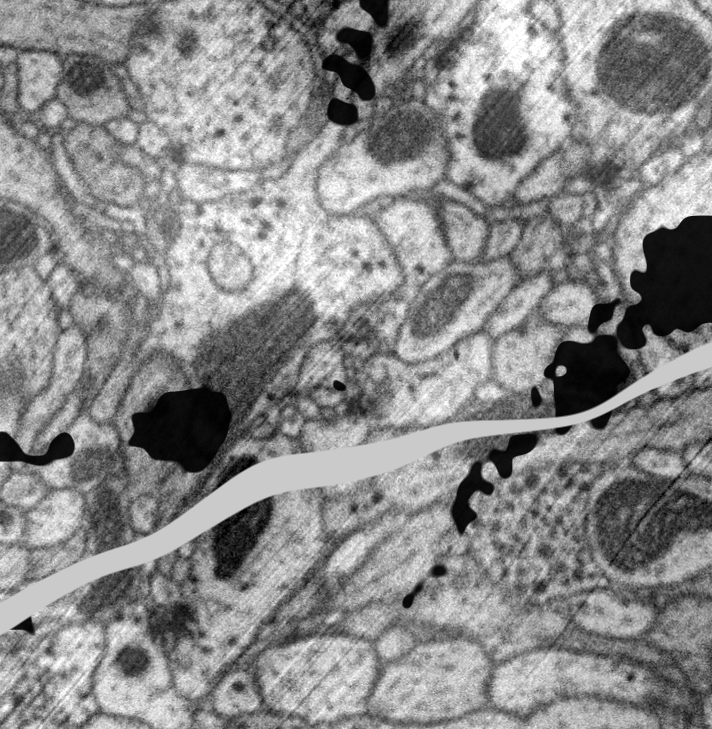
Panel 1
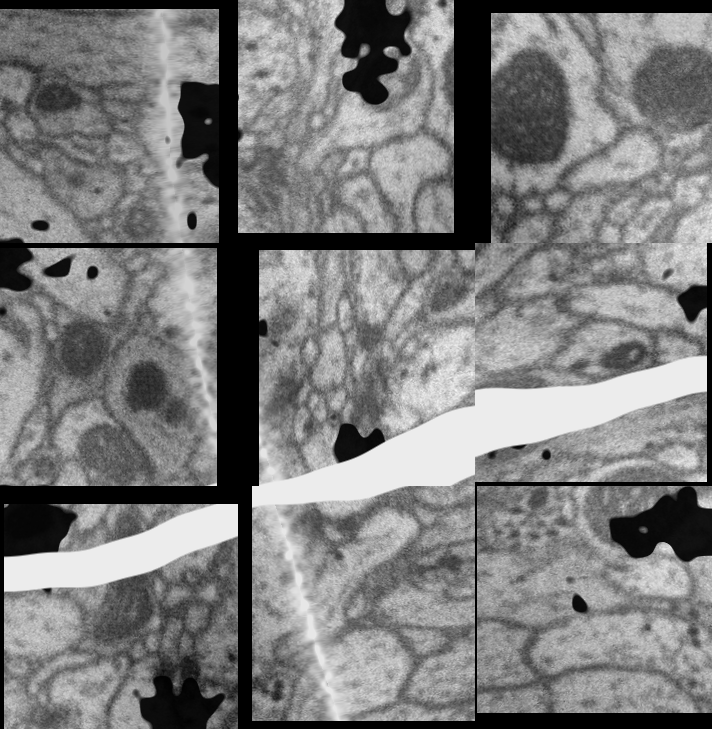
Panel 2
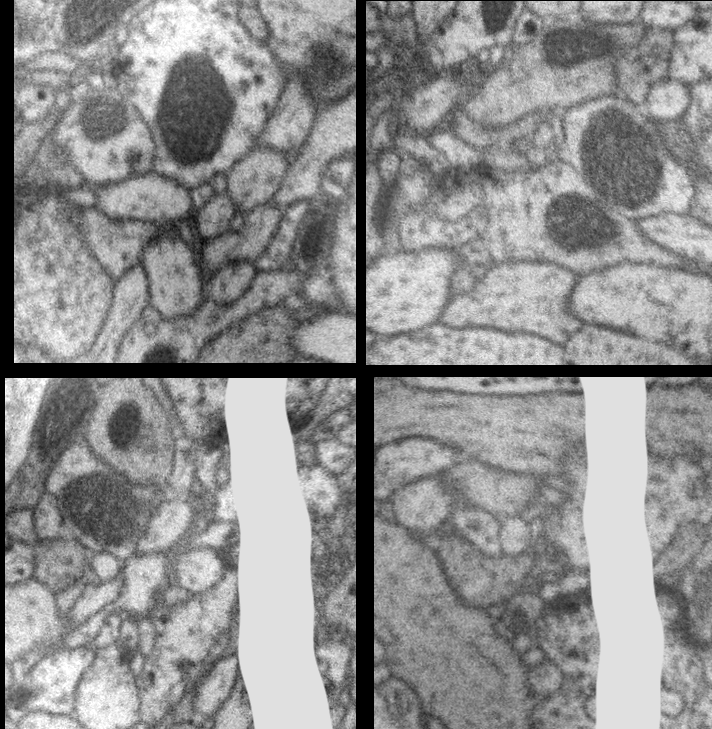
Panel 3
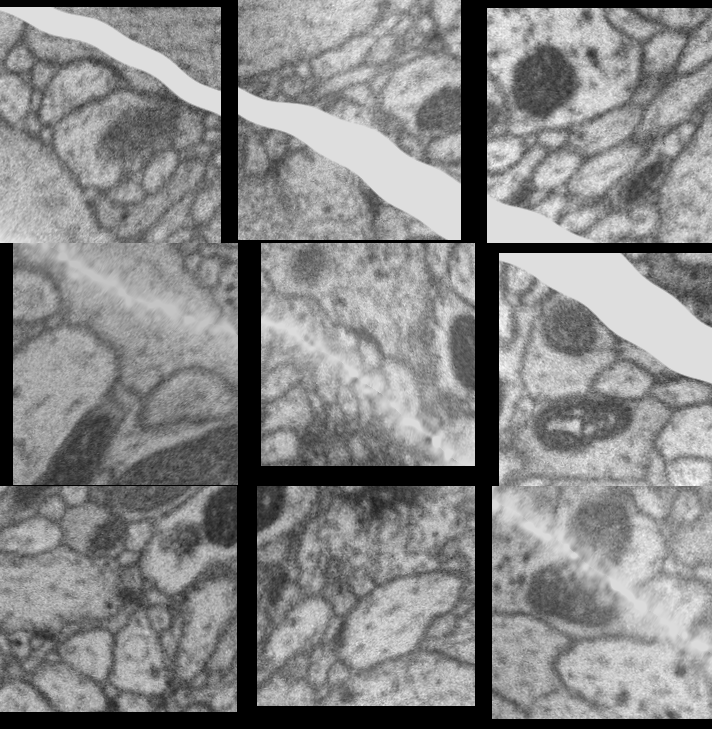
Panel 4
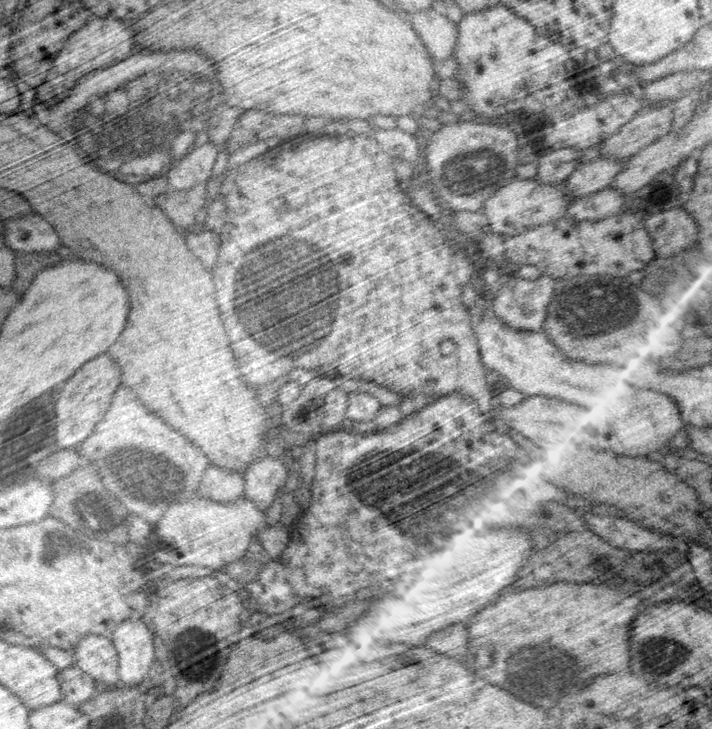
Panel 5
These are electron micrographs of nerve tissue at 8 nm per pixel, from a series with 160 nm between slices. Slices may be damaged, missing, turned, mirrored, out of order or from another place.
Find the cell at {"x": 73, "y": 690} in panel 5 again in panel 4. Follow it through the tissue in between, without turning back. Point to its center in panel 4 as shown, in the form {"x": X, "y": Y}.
{"x": 140, "y": 707}

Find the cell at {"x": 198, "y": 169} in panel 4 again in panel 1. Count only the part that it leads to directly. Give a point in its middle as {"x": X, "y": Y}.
{"x": 94, "y": 153}

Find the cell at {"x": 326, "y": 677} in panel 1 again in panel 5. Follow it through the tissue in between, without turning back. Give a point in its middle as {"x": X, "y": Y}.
{"x": 454, "y": 581}

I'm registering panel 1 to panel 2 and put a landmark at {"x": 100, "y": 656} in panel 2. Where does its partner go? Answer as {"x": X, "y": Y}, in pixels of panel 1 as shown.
{"x": 91, "y": 621}

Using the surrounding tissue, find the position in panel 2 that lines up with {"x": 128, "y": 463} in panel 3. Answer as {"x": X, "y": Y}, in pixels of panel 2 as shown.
{"x": 155, "y": 416}

